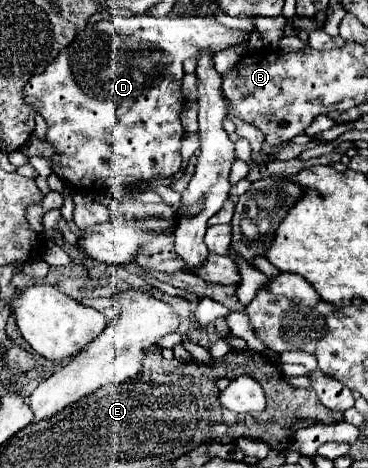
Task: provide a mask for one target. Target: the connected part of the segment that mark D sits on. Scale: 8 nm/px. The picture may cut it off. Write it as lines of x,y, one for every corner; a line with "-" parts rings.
131,16
129,20
135,20
135,26
127,26
125,30
117,30
113,26
111,20
101,20
97,24
89,24
83,32
79,32
79,36
45,68
43,74
37,74
33,76
25,90
23,90
23,98
27,104
31,104
35,108
35,112
39,112
45,122
47,122
47,142
51,142
55,146
55,156
51,158
51,166
53,166
53,172
67,180
69,184
73,184
73,188
77,190
83,190
83,192
105,192
109,190
109,186
115,186
115,184
133,184
137,180
157,180
157,178
173,178
179,168
181,168
181,140
183,140
183,126
181,126
181,120
179,120
179,112
185,104
183,100
183,94
181,94
181,78
183,78
183,60
185,58
195,58
199,56
201,52
219,52
219,50
225,50
241,40
245,40
245,32
243,30
231,30
231,28
225,28
221,24
215,24
215,22
209,22
209,18
153,18
153,16

